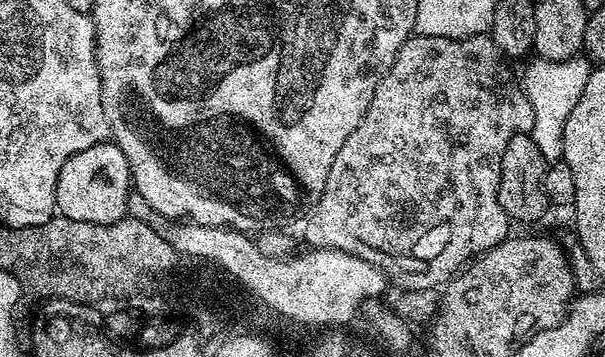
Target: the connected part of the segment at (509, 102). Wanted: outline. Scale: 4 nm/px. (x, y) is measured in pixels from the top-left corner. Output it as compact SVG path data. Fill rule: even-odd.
M488 33L476 34L470 38L444 38L443 36L427 36L417 34L411 36L399 48L399 56L395 64L379 80L375 88L375 96L371 96L371 104L355 132L347 136L343 148L339 148L339 156L335 156L335 164L331 164L331 172L327 172L327 184L308 211L309 219L305 222L305 238L310 247L319 250L338 250L351 256L359 256L359 260L367 260L384 272L386 279L393 282L401 290L431 290L448 283L454 274L479 254L486 254L500 242L510 237L511 219L503 212L499 204L499 172L503 160L503 148L511 141L511 136L528 134L533 128L531 100L527 100L522 83L513 79L509 71L510 63L493 43ZM429 234L429 258L424 258L417 251L417 245Z

